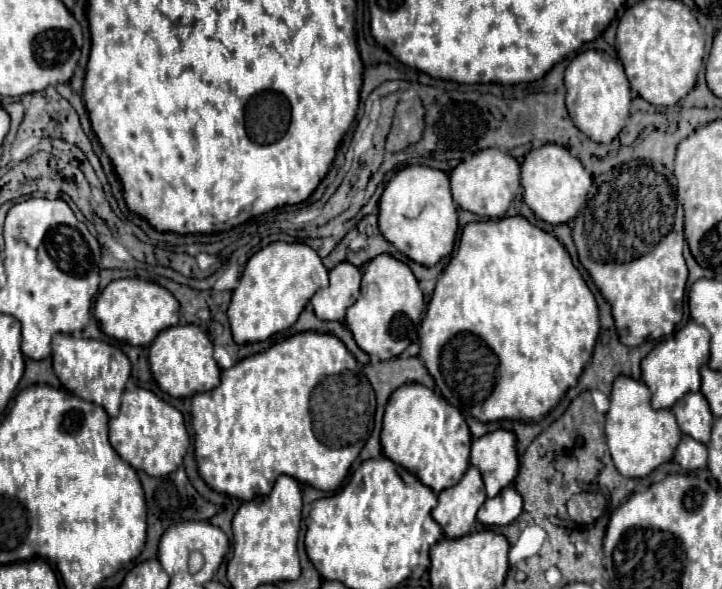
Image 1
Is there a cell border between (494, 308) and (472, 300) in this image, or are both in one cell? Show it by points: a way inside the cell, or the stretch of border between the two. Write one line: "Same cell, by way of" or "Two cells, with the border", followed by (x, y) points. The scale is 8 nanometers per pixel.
Same cell, by way of (481, 310)

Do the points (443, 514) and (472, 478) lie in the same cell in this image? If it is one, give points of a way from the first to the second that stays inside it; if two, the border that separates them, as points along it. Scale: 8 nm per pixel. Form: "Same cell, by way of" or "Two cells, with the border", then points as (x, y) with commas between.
Same cell, by way of (440, 511)

